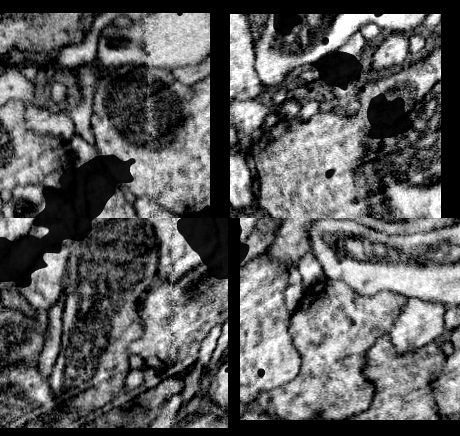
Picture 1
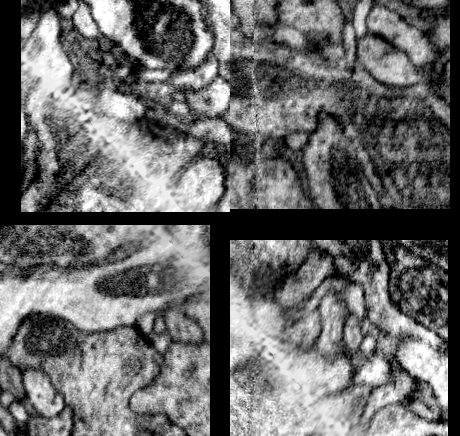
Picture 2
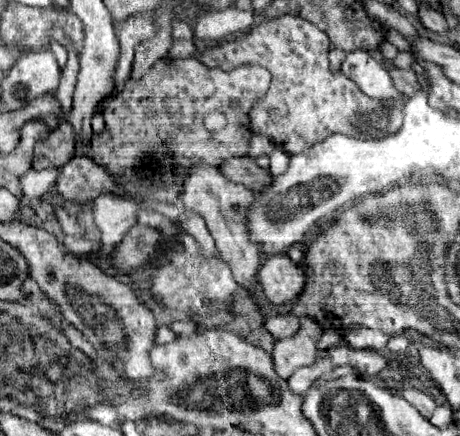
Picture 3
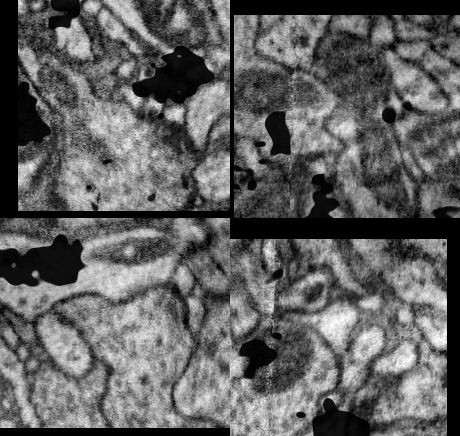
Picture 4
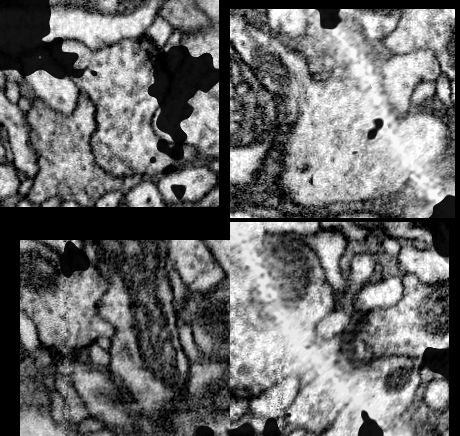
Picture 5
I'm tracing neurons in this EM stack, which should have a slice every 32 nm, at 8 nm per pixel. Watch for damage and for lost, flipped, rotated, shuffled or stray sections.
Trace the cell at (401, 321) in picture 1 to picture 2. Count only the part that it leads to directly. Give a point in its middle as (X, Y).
(45, 400)

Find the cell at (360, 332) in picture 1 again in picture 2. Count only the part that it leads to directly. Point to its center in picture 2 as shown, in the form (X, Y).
(101, 375)

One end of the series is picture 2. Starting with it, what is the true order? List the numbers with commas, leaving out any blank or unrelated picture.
2, 3, 4, 5, 1

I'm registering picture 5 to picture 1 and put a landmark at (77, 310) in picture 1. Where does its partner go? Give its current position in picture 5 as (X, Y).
(160, 293)

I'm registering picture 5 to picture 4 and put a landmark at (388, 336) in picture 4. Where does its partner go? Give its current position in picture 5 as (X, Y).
(377, 268)

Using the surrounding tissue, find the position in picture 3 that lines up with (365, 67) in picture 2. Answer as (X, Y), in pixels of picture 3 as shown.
(114, 433)

